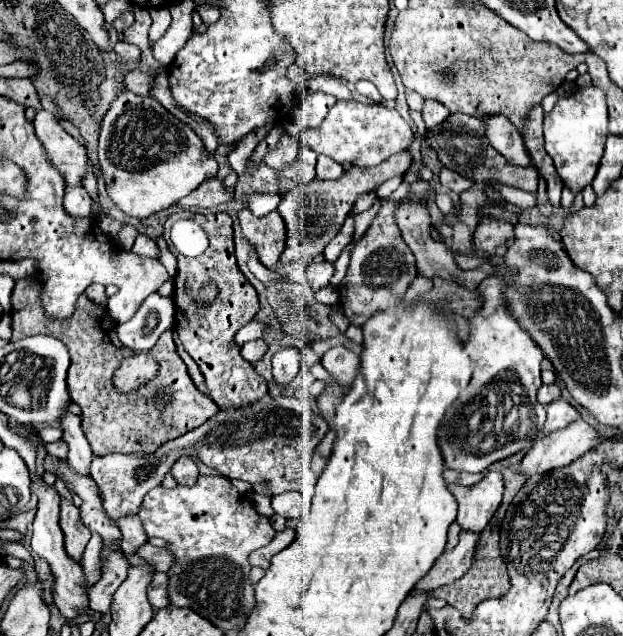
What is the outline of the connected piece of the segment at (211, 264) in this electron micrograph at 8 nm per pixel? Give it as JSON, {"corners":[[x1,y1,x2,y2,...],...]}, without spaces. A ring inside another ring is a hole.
{"corners":[[177,212,167,218,165,222,165,232,163,238,169,244,169,250,177,256,179,268,177,268,177,278,175,278,175,306,177,306,177,318,183,314,183,322,175,326,185,350,189,356,199,364,205,384,209,390,211,400,219,406,219,410,225,408,243,408,249,406,261,398,265,398,267,392,267,382,261,378,253,366,241,356,239,346,235,344,235,334,255,316,259,310,259,300,255,288,247,282,247,278,241,274,237,268,235,260,235,244,233,244,233,218,223,212,223,214,189,214,189,212],[181,218,191,218,195,220,209,236,209,248,195,258,187,258,181,252,175,250,169,232,171,224],[205,284,215,284,217,286,217,298,211,304,201,304,195,300,195,296,205,288]]}

